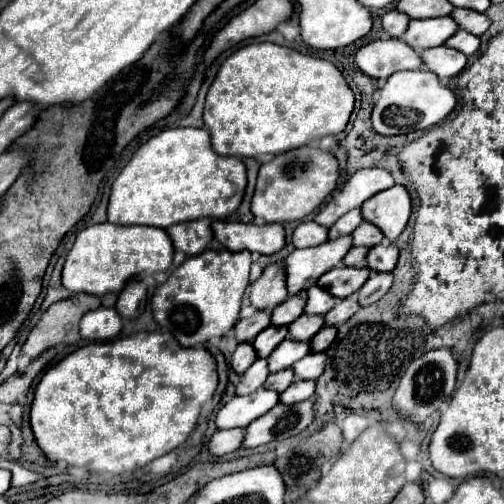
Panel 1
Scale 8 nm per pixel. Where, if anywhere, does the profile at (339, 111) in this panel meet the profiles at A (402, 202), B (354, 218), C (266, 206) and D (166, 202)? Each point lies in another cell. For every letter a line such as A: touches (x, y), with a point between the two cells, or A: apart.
A: apart
B: apart
C: touches (291, 149)
D: touches (215, 151)

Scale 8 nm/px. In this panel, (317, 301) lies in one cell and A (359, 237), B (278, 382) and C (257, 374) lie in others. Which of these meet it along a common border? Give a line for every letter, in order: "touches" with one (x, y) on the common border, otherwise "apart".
A: apart
B: apart
C: apart

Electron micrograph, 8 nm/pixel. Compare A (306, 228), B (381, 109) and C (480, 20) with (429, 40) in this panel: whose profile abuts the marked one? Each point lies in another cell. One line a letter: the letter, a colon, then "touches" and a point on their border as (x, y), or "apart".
A: apart
B: apart
C: touches (455, 21)

